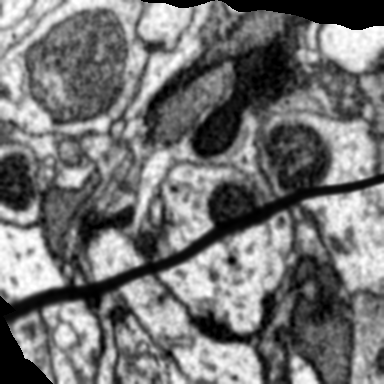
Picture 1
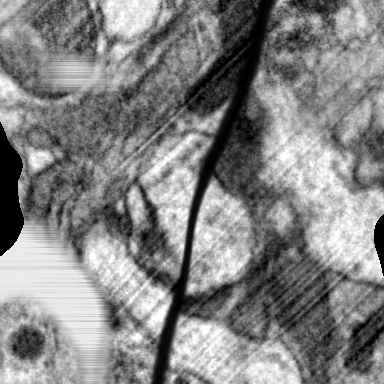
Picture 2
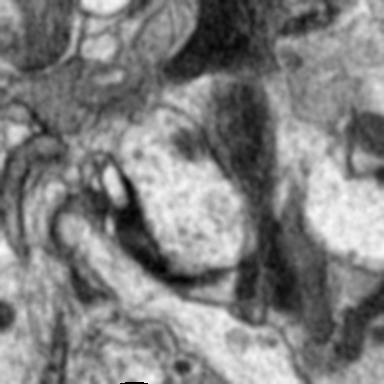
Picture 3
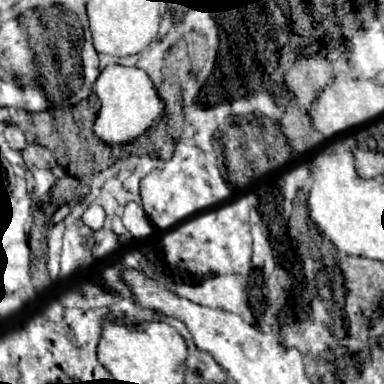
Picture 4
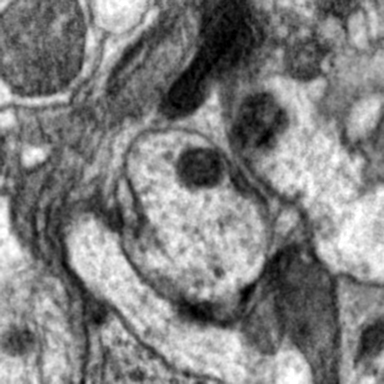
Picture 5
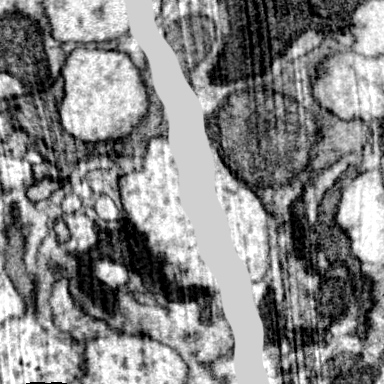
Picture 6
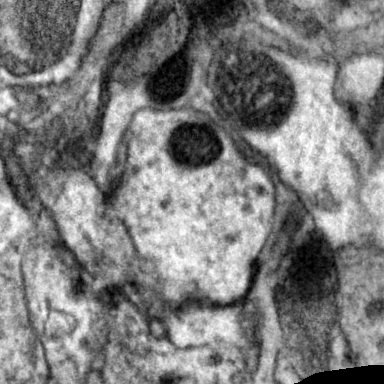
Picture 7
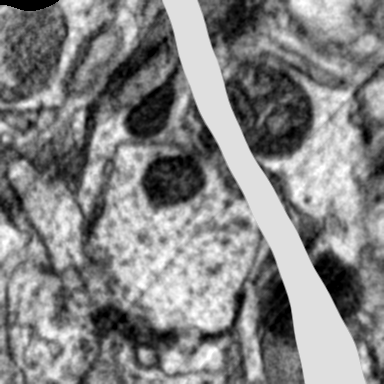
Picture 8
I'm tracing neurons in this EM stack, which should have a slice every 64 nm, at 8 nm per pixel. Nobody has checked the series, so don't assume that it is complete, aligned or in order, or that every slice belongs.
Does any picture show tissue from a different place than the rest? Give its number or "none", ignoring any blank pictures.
none

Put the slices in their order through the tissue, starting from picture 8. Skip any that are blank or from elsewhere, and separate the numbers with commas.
8, 7, 1, 5, 2, 3, 4, 6

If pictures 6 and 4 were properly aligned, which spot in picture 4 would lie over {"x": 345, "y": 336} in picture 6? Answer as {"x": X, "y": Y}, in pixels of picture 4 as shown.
{"x": 331, "y": 327}

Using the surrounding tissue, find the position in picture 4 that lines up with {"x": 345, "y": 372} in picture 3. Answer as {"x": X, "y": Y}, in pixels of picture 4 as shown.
{"x": 359, "y": 378}

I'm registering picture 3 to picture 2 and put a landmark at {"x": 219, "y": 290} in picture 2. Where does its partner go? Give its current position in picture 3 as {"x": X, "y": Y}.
{"x": 217, "y": 274}

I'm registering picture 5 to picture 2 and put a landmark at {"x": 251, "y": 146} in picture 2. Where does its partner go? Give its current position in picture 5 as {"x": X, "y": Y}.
{"x": 266, "y": 149}

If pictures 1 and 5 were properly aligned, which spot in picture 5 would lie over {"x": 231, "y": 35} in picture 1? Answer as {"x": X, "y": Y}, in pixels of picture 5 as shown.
{"x": 187, "y": 0}

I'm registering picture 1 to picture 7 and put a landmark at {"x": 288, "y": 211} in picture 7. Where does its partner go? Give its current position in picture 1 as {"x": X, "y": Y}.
{"x": 308, "y": 248}

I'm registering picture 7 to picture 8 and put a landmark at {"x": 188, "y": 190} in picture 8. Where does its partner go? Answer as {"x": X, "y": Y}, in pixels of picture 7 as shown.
{"x": 209, "y": 156}

